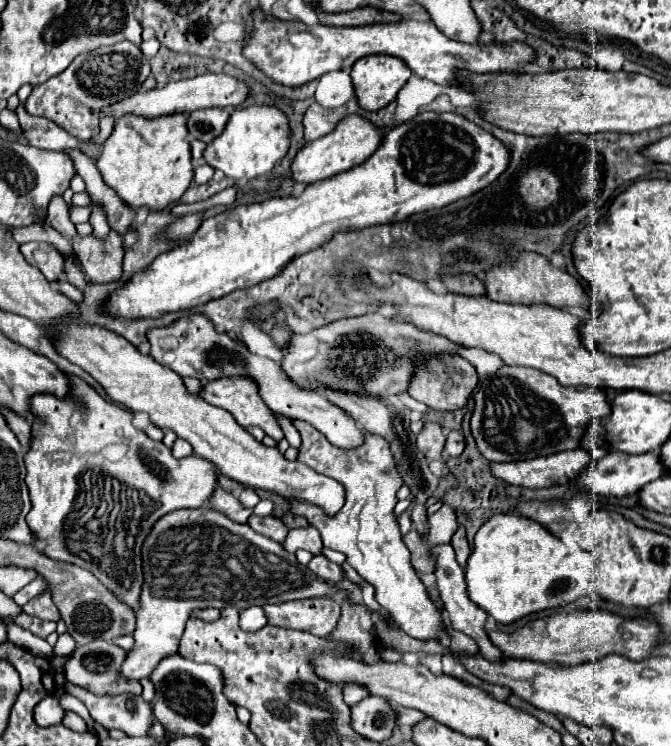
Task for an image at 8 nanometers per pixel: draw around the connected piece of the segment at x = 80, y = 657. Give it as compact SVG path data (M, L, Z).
M92 640L84 646L76 646L64 666L66 678L70 684L86 688L88 692L92 692L96 696L110 696L110 694L122 694L122 692L140 694L142 686L138 680L124 680L124 676L120 676L124 656L126 656L126 650L122 650L114 642L106 642L106 640Z

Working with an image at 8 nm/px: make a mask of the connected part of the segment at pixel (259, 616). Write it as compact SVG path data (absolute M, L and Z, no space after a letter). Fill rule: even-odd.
M248 608L240 612L240 628L244 632L258 632L264 626L266 626L266 616L262 608Z

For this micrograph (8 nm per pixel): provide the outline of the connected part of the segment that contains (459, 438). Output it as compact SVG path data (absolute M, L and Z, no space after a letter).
M448 432L444 454L446 456L460 456L464 452L464 446L466 446L466 440L464 440L462 432Z

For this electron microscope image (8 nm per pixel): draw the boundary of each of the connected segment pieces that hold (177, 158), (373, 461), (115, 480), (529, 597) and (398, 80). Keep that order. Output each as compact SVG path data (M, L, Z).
M124 116L124 120L116 120L114 132L104 142L96 166L104 182L114 188L126 204L164 210L184 194L194 176L190 142L186 136L186 116L160 116L156 120Z
M294 420L292 424L302 436L298 460L324 476L336 478L346 488L346 506L332 518L320 508L302 502L294 502L292 512L306 516L308 522L318 528L326 548L348 556L348 564L374 586L376 602L388 610L392 620L396 620L408 636L418 640L438 638L442 632L442 614L428 598L424 584L410 564L410 552L402 540L398 516L394 514L394 506L398 502L396 492L404 480L400 480L400 472L396 472L396 460L392 460L388 442L380 436L368 434L364 436L364 444L360 448L340 450L310 424L302 420Z
M72 376L72 398L66 398L66 400L58 400L56 396L50 396L50 394L36 394L32 396L32 414L34 414L34 420L32 420L32 444L30 444L30 450L26 452L24 456L24 462L26 462L26 470L28 470L28 476L26 476L26 486L30 490L30 500L32 500L32 510L28 512L28 528L32 528L32 534L36 536L36 540L44 542L44 554L52 560L62 560L62 562L70 562L70 564L76 564L84 570L90 570L108 590L112 590L122 602L128 602L128 606L132 608L138 608L138 596L140 596L140 588L142 588L142 560L140 560L140 548L142 548L142 542L144 538L148 536L152 524L172 512L172 510L178 510L178 508L200 508L200 506L206 506L208 500L212 498L212 492L220 486L218 484L218 478L220 478L220 472L204 458L198 458L196 454L192 456L186 456L186 458L174 458L170 448L166 448L162 442L154 442L150 440L142 430L136 430L132 426L132 412L128 410L122 410L120 406L116 404L110 404L106 402L102 396L96 394L94 388L90 388L84 380Z
M494 514L476 534L472 554L466 564L466 584L468 596L480 608L484 608L490 616L494 616L502 624L510 624L526 614L562 606L566 602L576 600L584 594L584 582L580 580L585 572L593 569L594 560L588 554L580 551L578 545L572 546L564 543L558 536L548 534L542 524L528 520L522 514Z
M364 56L364 60L352 66L358 104L364 110L388 106L410 76L412 70L402 60L396 60L396 56Z

